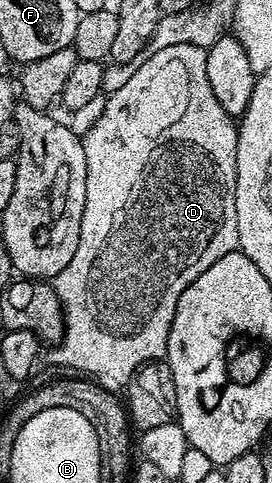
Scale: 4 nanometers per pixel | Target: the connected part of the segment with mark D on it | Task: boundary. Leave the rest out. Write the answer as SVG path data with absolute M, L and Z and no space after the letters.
M173 44L173 48L146 55L126 84L106 95L99 119L82 135L87 169L85 212L77 252L53 279L63 305L64 328L63 340L52 349L49 362L103 379L112 392L127 387L146 362L166 359L169 328L181 292L209 264L239 249L235 203L239 127L209 88L206 59L206 49L193 44Z

